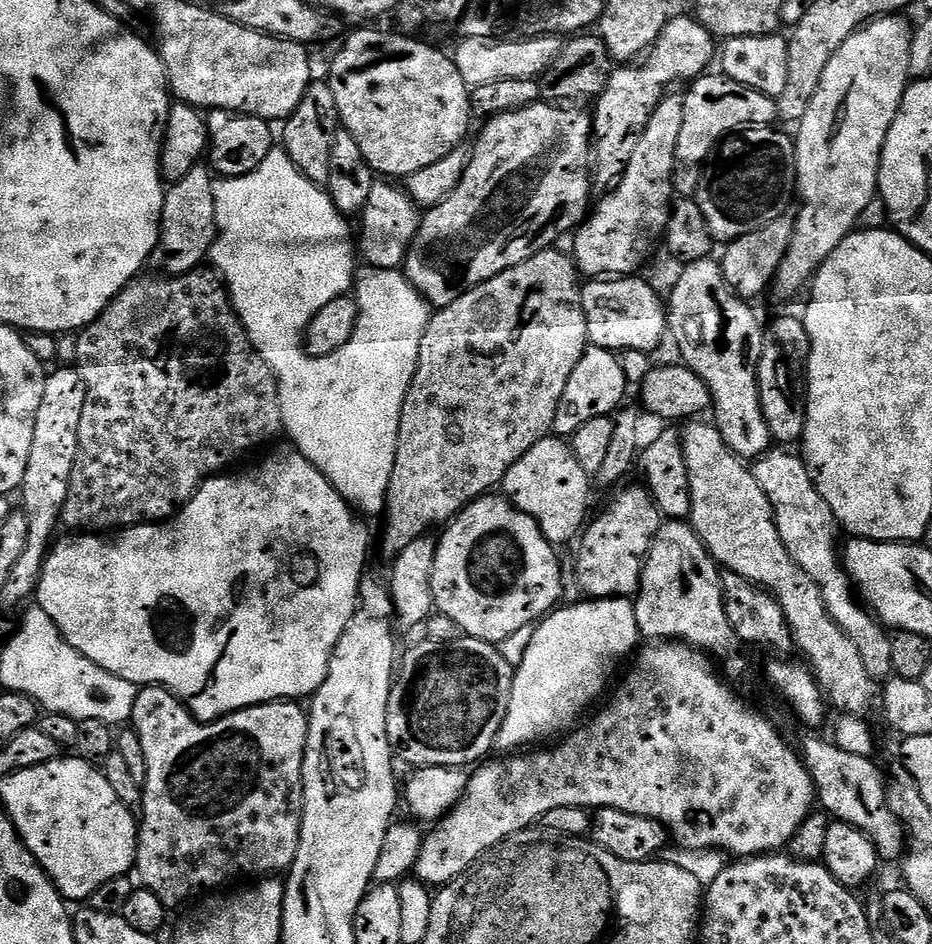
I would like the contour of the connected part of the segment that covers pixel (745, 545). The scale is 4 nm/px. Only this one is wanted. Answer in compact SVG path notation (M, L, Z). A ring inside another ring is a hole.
M692 422L682 432L684 466L688 469L688 489L692 493L690 523L702 538L708 552L721 569L746 578L752 584L772 593L782 606L792 631L793 645L804 654L825 697L840 707L844 714L863 717L878 700L878 684L862 663L858 646L836 625L822 602L818 586L790 558L790 550L782 542L766 490L758 482L755 471L726 446L715 423Z

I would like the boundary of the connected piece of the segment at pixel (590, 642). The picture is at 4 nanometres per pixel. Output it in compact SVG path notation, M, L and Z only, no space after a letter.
M588 598L583 602L569 608L557 607L535 625L536 633L529 638L520 665L517 663L514 668L506 722L496 739L496 748L504 751L501 753L512 754L575 729L576 716L582 715L600 695L605 695L604 687L613 683L616 667L637 651L642 637L636 605L631 599Z

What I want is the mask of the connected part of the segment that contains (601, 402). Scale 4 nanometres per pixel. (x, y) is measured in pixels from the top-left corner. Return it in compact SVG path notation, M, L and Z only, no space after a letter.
M589 347L578 366L574 366L574 374L570 374L566 382L562 402L558 402L558 414L552 423L552 432L561 438L571 438L578 426L583 426L594 418L612 416L625 403L624 391L629 391L629 388L619 355L607 352L605 348Z

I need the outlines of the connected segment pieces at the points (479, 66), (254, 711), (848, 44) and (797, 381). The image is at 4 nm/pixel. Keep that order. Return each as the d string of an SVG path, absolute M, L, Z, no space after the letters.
M556 34L537 36L535 38L493 38L483 40L473 36L465 36L459 41L456 52L451 53L452 61L457 64L457 68L462 78L465 79L470 89L478 86L486 86L486 82L502 82L502 78L530 78L535 80L543 77L549 66L558 58L560 53L561 37Z
M144 686L144 687L141 687L141 688L140 688L140 689L139 689L139 691L137 691L137 693L136 693L136 701L135 701L135 702L134 702L134 710L133 710L133 711L132 711L132 718L131 718L131 721L130 721L130 724L131 724L131 727L132 727L132 728L133 728L133 729L134 729L134 730L135 730L135 732L136 732L136 733L137 733L137 734L138 734L138 738L139 738L139 739L140 739L140 745L141 745L141 746L142 746L142 750L143 750L143 751L144 751L144 757L145 757L145 758L146 758L146 766L147 766L147 767L148 767L148 774L147 774L147 777L146 777L146 779L145 779L145 780L144 780L144 781L143 781L143 784L142 784L142 791L143 791L143 794L144 794L144 807L143 807L143 809L142 809L142 815L144 815L144 817L143 817L143 816L142 816L142 815L141 815L141 816L140 816L140 817L139 817L139 820L138 820L138 841L137 841L137 844L136 844L136 862L135 862L135 865L134 865L134 868L135 868L135 871L136 871L136 872L137 872L137 873L138 873L138 872L139 872L139 871L140 871L140 876L139 876L139 875L138 875L138 880L139 880L139 883L140 883L140 884L141 884L141 885L143 885L143 887L146 887L146 888L149 888L149 889L150 889L150 891L152 891L152 892L153 892L153 893L154 893L154 894L158 894L158 898L159 898L159 899L160 899L160 901L162 901L162 902L163 902L163 903L164 903L164 907L165 907L165 908L167 908L167 909L169 909L169 910L175 910L175 908L176 908L176 907L178 907L178 906L179 906L179 904L184 904L184 903L186 903L186 902L187 902L187 900L192 900L192 899L194 899L194 898L195 898L195 896L200 896L200 895L201 895L201 896L200 896L200 897L203 897L203 896L204 896L204 895L205 895L205 894L212 894L212 893L215 893L215 892L216 892L216 891L217 891L217 890L220 890L220 889L216 889L216 890L215 890L215 888L220 888L220 887L222 887L222 886L223 886L223 884L228 884L228 883L230 883L230 882L231 882L231 880L232 880L232 879L234 879L234 878L235 878L235 876L236 876L236 875L240 875L240 876L256 876L256 877L252 877L252 878L268 878L268 877L271 877L271 876L272 876L272 875L273 875L273 874L284 874L284 873L287 873L287 871L288 871L288 869L289 869L289 868L291 868L291 867L292 867L292 863L293 863L293 862L294 862L294 858L295 858L295 857L296 857L296 855L297 855L297 854L298 854L298 846L299 846L299 845L300 845L300 827L301 827L301 826L302 826L302 818L303 818L303 817L304 817L304 755L305 755L305 754L306 754L306 742L307 742L307 741L308 741L308 713L307 713L307 711L305 711L305 709L304 709L304 708L303 708L303 707L302 707L302 708L301 708L301 709L300 709L300 708L299 708L299 706L298 706L298 705L299 705L299 703L296 703L296 702L273 702L273 703L271 703L271 704L255 704L255 705L254 705L254 707L252 707L252 708L243 708L243 709L242 709L242 710L238 710L238 711L237 711L237 712L232 712L232 713L231 713L231 714L230 714L230 715L229 715L229 716L224 716L224 717L222 717L222 719L221 719L221 720L210 720L210 721L207 721L207 722L205 722L205 721L203 721L203 720L198 720L198 719L196 719L196 717L195 717L195 716L193 716L193 715L192 715L192 713L191 713L191 712L189 712L189 711L188 711L188 709L187 709L187 708L185 708L185 707L184 707L184 705L183 705L183 704L181 704L181 702L180 702L180 699L178 699L178 698L177 698L177 697L176 697L176 696L173 696L173 695L172 695L172 693L171 693L171 692L169 692L169 691L168 691L168 689L166 689L166 688L162 688L162 687L159 687L159 686Z
M900 14L881 16L859 28L850 38L846 38L846 42L842 42L838 54L834 54L834 58L830 58L830 63L826 65L826 71L822 74L822 82L818 82L818 94L814 94L814 98L810 102L810 110L806 110L804 117L798 121L800 133L795 133L794 136L796 142L796 182L799 203L801 200L804 205L801 206L800 213L795 213L794 238L790 242L790 250L786 250L786 258L782 258L782 266L778 266L776 271L774 292L776 288L776 296L780 300L788 300L791 296L798 295L803 288L805 291L809 287L810 281L815 277L816 271L826 262L826 258L830 258L830 254L834 254L836 247L859 225L862 210L866 210L866 206L870 206L870 202L877 199L880 186L880 155L884 149L886 134L890 134L890 126L902 106L902 98L910 83L910 48L914 28L911 23L908 25L903 20L904 18Z
M799 315L782 316L767 329L764 349L758 366L760 382L760 409L770 426L773 441L784 446L792 444L804 435L808 417L808 355L812 349L812 339L803 319Z

